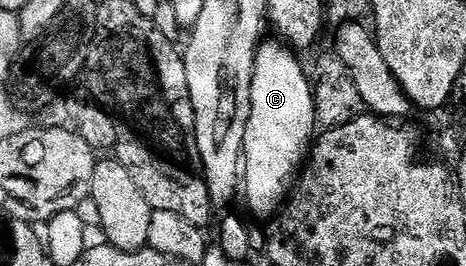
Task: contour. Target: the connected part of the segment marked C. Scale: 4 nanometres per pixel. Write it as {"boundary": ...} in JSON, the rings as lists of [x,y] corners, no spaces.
{"boundary":[[[263,41],[254,56],[250,115],[242,145],[246,202],[256,217],[267,220],[273,219],[289,199],[300,177],[298,169],[301,166],[303,169],[312,149],[316,131],[311,79],[307,71],[306,74],[302,71],[299,55],[281,41],[273,41]]]}

